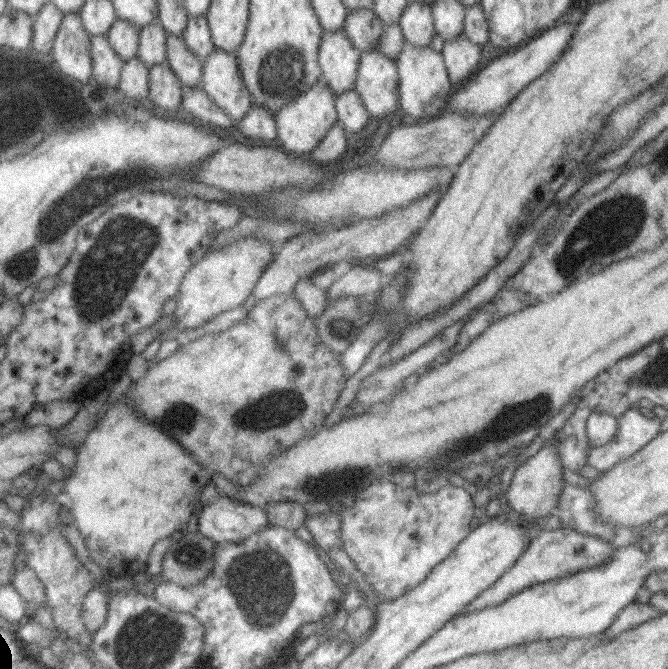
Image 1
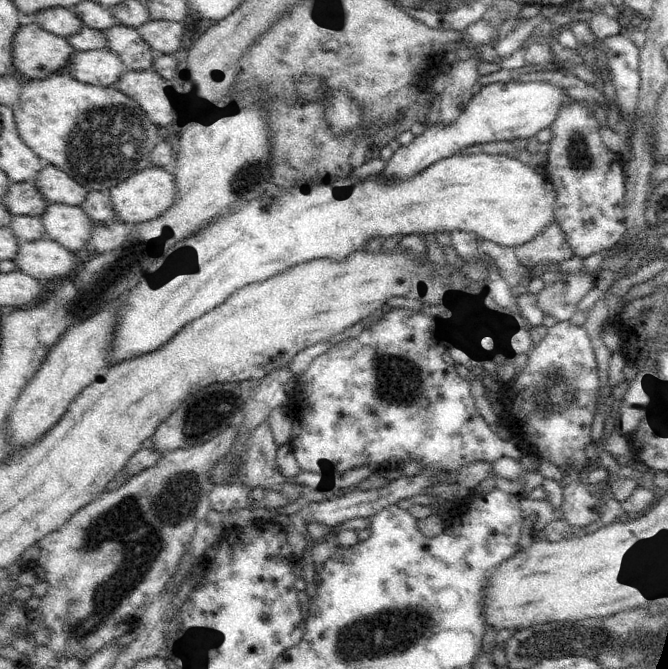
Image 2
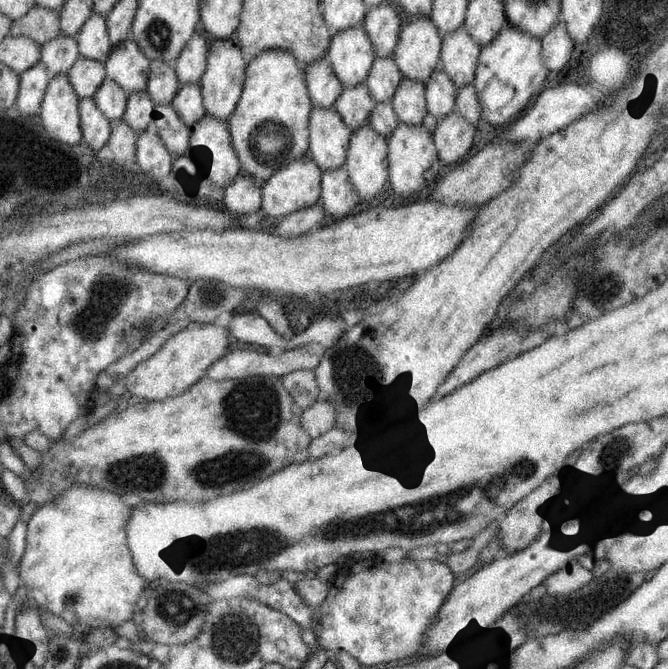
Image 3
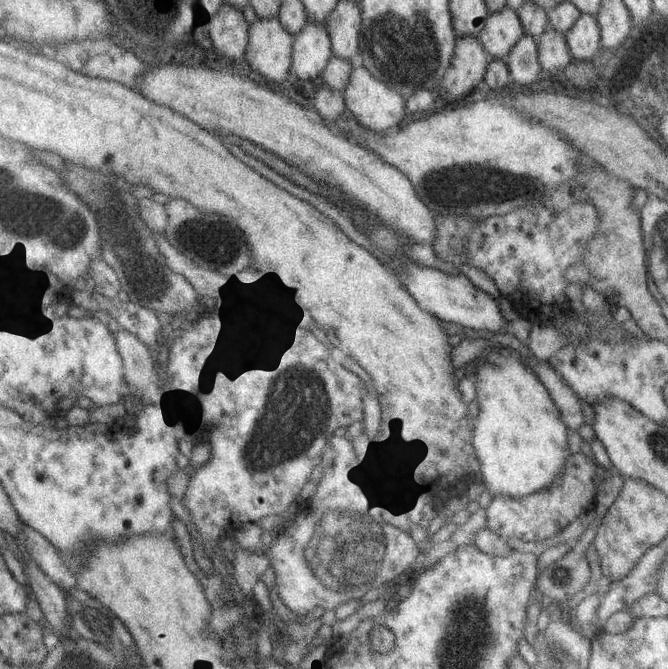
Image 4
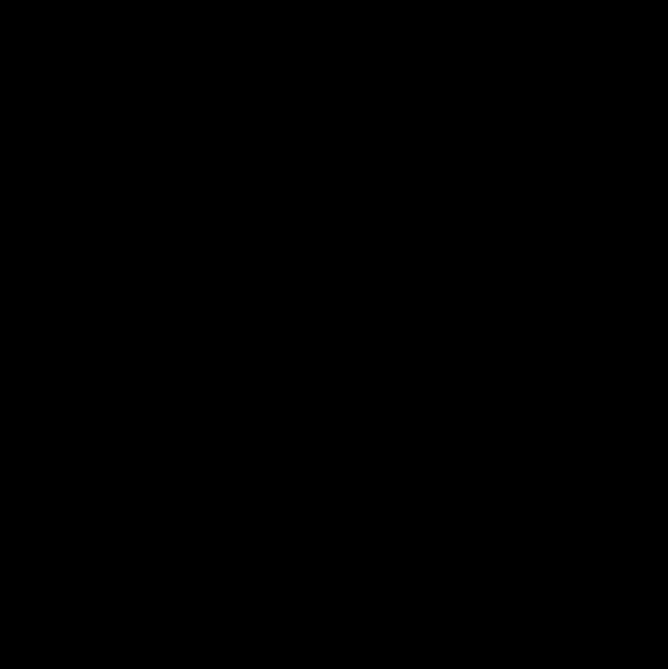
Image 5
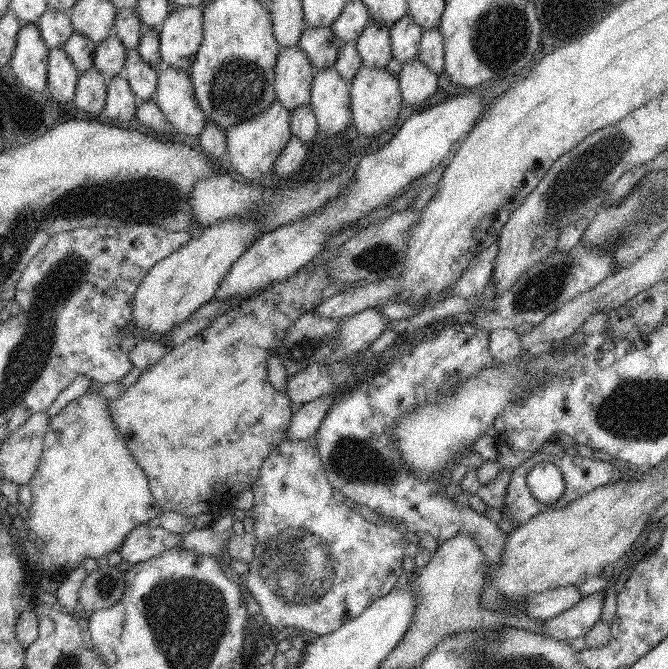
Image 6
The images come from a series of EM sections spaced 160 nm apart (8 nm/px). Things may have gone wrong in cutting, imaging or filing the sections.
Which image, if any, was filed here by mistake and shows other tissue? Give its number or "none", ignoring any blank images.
none

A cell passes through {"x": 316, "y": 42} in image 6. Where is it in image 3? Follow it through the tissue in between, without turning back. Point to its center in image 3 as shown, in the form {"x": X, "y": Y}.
{"x": 353, "y": 105}

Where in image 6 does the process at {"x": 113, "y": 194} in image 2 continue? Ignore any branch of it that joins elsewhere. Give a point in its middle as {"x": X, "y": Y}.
{"x": 253, "y": 145}

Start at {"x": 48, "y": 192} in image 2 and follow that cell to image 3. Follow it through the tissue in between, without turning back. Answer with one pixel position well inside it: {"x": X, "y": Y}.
{"x": 328, "y": 136}

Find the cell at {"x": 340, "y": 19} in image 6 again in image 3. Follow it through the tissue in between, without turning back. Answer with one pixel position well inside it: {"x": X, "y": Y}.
{"x": 384, "y": 76}

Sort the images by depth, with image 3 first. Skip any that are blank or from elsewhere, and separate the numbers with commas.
3, 1, 6, 4, 2

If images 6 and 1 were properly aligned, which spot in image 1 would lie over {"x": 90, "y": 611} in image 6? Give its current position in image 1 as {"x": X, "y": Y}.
{"x": 157, "y": 585}

